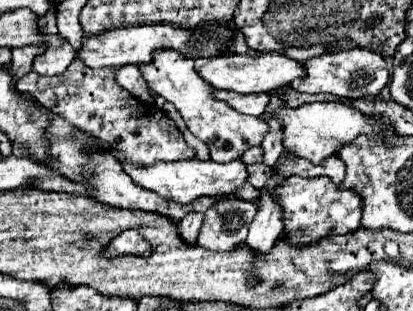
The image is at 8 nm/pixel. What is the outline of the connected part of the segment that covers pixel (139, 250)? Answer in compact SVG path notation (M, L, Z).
M125 230L125 232L121 232L103 250L105 258L119 258L119 256L143 256L143 258L147 258L149 254L151 254L151 244L147 244L137 234L137 230Z

